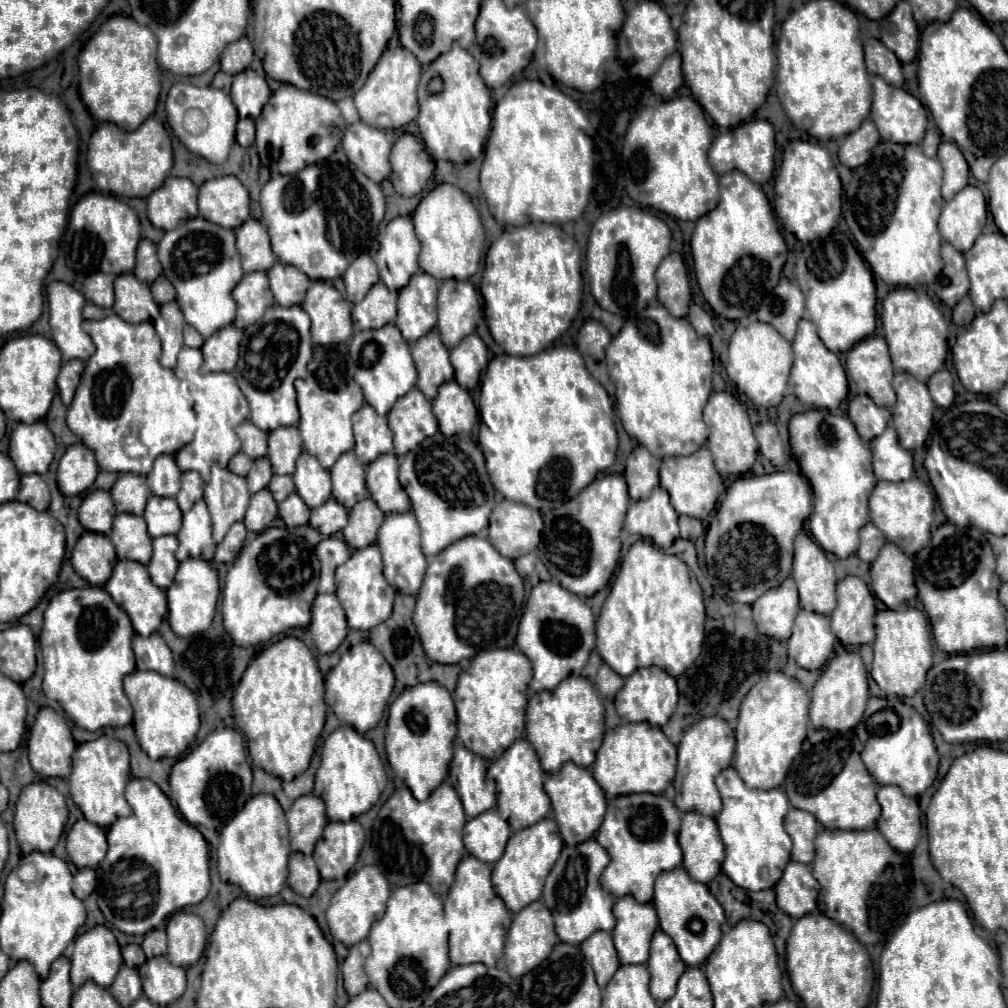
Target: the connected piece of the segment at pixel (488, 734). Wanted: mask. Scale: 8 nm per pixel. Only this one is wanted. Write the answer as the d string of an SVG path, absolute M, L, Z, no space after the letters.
M494 648L478 652L470 666L460 672L452 694L458 714L458 740L474 754L496 760L506 748L524 736L526 690L532 678L532 664L516 648Z

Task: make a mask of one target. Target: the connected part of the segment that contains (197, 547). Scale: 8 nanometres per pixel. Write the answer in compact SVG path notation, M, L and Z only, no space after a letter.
M198 500L192 510L184 514L182 528L176 534L180 546L176 550L176 560L186 560L188 556L196 556L212 562L214 544L212 544L212 524L208 516L208 508L204 500Z

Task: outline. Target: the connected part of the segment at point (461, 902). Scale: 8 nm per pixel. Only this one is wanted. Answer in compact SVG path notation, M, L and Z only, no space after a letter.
M466 854L456 868L454 884L444 900L444 914L450 926L448 942L450 942L452 964L480 962L486 966L494 966L504 952L504 936L508 932L512 912L494 894L490 874L492 874L492 866L476 860L470 854Z

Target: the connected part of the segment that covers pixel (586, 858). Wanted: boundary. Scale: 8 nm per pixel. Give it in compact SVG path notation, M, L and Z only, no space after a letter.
M594 838L578 844L578 846L564 846L560 858L556 860L548 880L544 884L544 904L552 912L556 934L566 944L580 944L596 930L612 930L616 918L612 916L614 898L600 886L600 876L608 866L610 856L596 844Z

